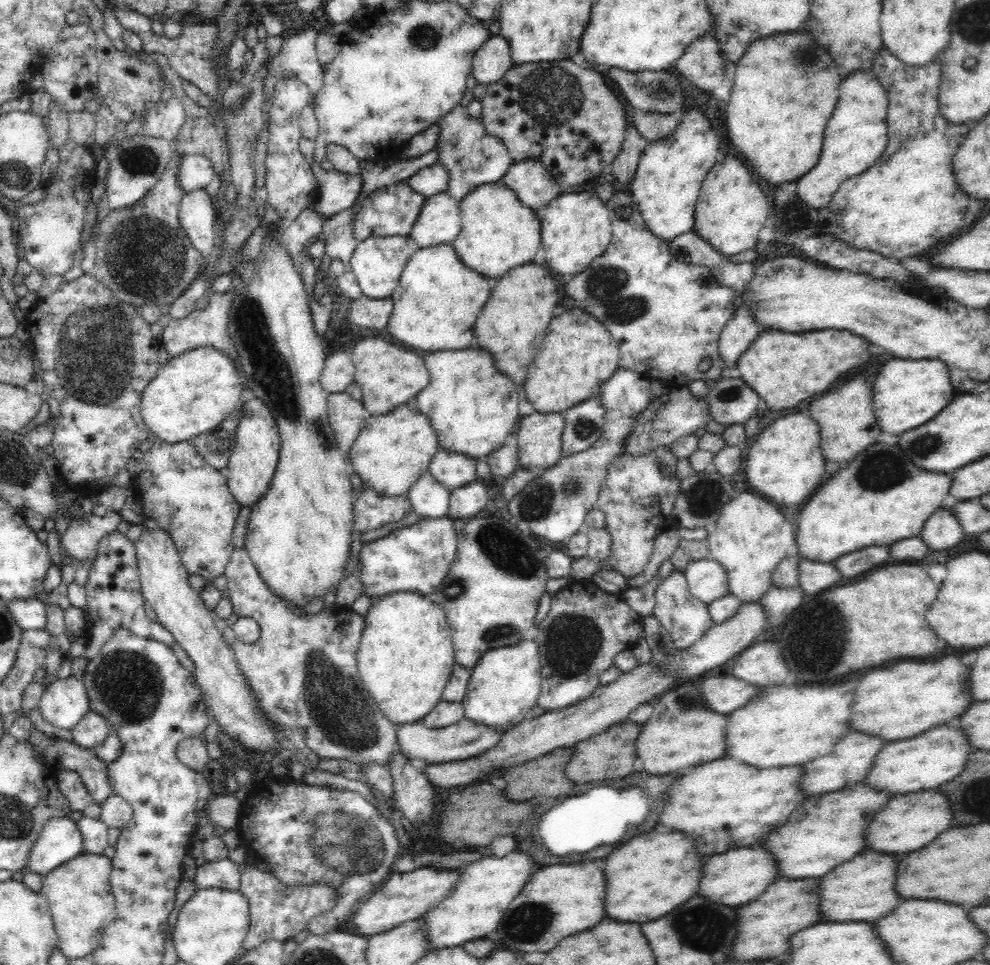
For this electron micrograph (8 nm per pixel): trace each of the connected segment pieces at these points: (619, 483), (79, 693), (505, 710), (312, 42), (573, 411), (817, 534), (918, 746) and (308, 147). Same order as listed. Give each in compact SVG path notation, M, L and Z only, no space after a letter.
M658 447L644 456L624 454L612 461L608 467L606 484L604 484L604 490L602 490L596 506L606 514L605 529L612 535L612 556L605 561L612 565L614 571L630 577L644 572L650 561L654 539L662 529L673 525L674 517L671 511L675 499L679 496L681 481L673 476L664 477L661 469L666 467L673 473L676 470L676 464L676 457L670 453L668 447Z
M70 675L45 687L39 707L46 722L71 730L91 711L91 702L83 679Z
M533 638L484 652L471 668L464 698L464 718L500 732L522 722L524 715L537 706L541 691L541 664L538 645Z
M308 28L296 34L285 36L285 42L279 52L268 62L266 74L278 75L280 72L291 72L315 95L323 86L324 66L318 60L316 40L318 30Z
M598 396L590 397L562 412L564 428L560 436L561 456L582 452L592 446L604 426L604 407Z
M874 443L866 450L856 454L850 462L840 465L834 476L826 478L826 482L817 488L816 493L797 518L795 542L798 545L800 558L821 563L832 563L836 558L865 547L882 547L894 545L894 542L905 538L918 537L924 522L942 508L944 497L949 494L952 473L932 473L918 469L908 457L900 452L898 445Z
M946 723L912 738L887 741L878 753L876 765L871 766L864 781L870 786L875 786L876 790L898 795L936 788L959 776L968 765L968 757L972 751L974 748L964 731Z
M308 139L299 140L299 150L312 173L315 174L319 184L318 196L312 205L312 209L324 217L324 220L334 216L334 214L351 208L354 200L358 198L360 192L360 175L348 175L342 172L332 170L324 170L313 158L315 150L315 142Z

